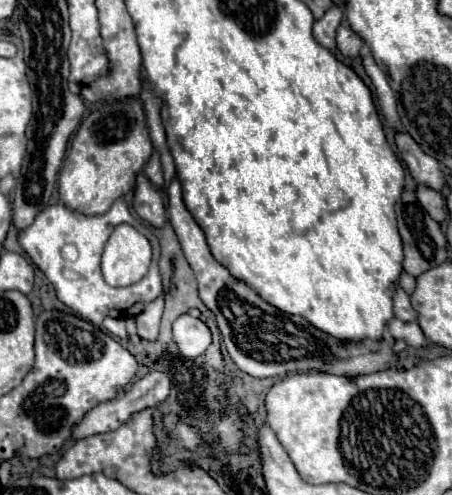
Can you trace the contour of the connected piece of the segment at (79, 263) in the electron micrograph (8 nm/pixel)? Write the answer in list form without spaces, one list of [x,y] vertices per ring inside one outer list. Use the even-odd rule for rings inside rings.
[[[122,199],[114,201],[108,213],[94,215],[94,217],[78,215],[60,203],[50,205],[36,215],[36,221],[28,229],[20,231],[18,241],[22,249],[30,255],[30,259],[40,267],[40,271],[44,271],[48,281],[54,285],[56,297],[66,307],[70,307],[76,315],[80,315],[82,319],[88,319],[96,327],[102,325],[104,317],[136,317],[144,309],[146,303],[164,295],[162,277],[158,273],[158,257],[160,257],[158,239],[146,225],[142,225],[140,221],[132,217],[132,213],[128,211]],[[120,223],[128,223],[134,229],[138,229],[142,235],[150,239],[154,247],[152,267],[148,275],[130,287],[110,287],[104,281],[102,271],[100,271],[100,255],[102,255],[104,243],[108,241],[114,227]]]

